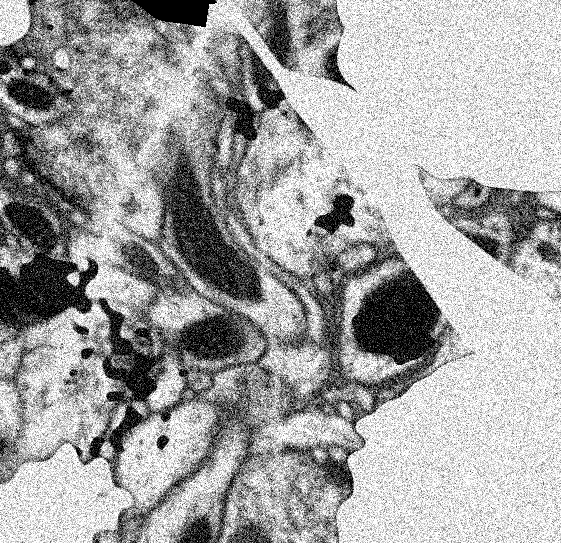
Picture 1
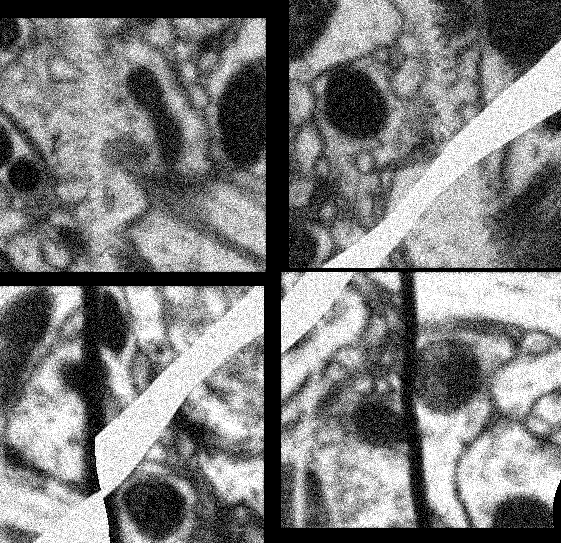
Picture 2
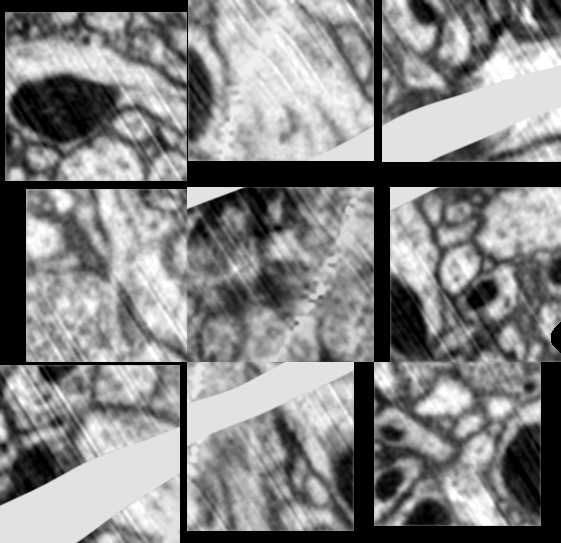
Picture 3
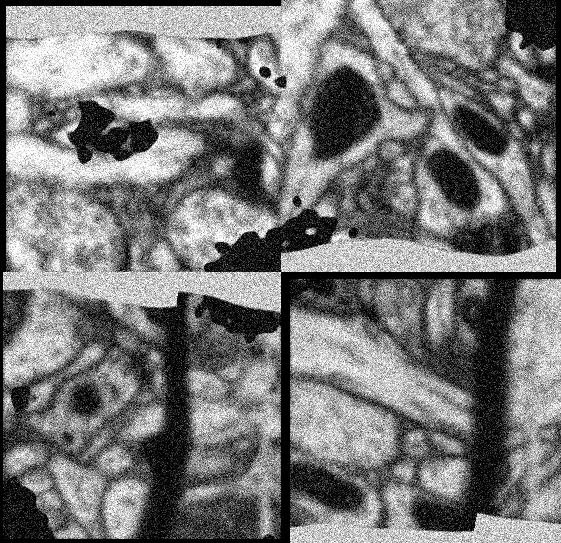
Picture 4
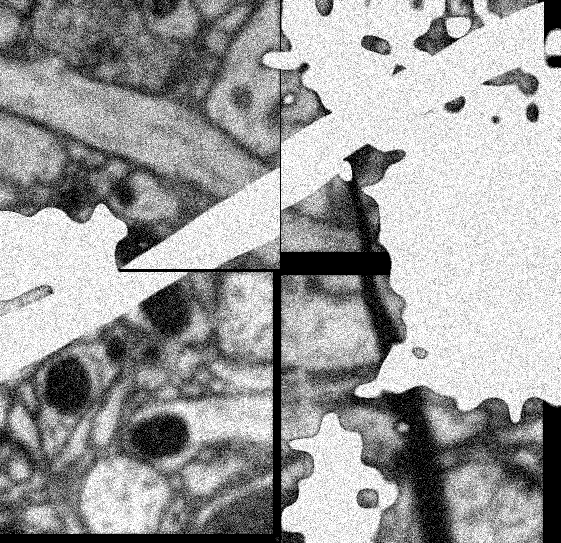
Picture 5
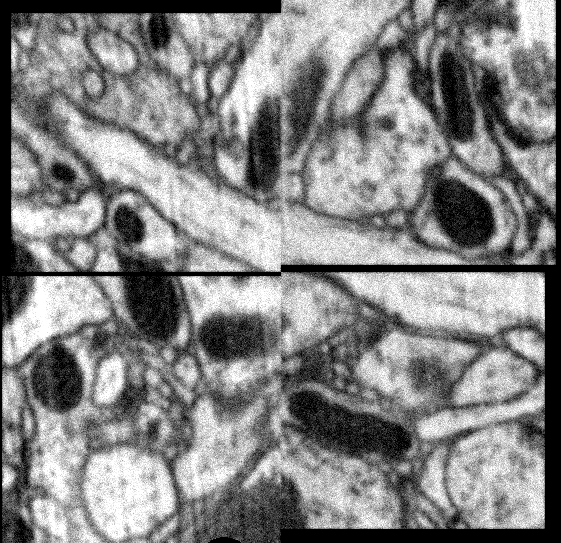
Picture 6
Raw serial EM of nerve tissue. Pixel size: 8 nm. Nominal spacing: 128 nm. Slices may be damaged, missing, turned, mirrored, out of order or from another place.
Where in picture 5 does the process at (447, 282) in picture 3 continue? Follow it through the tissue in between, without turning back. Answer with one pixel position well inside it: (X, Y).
(137, 195)

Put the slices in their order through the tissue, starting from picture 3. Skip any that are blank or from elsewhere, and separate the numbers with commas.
3, 4, 5, 6, 2, 1

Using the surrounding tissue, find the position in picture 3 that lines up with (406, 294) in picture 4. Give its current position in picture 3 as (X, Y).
(476, 4)

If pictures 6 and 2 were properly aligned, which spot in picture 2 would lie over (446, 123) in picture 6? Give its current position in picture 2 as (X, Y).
(110, 392)

